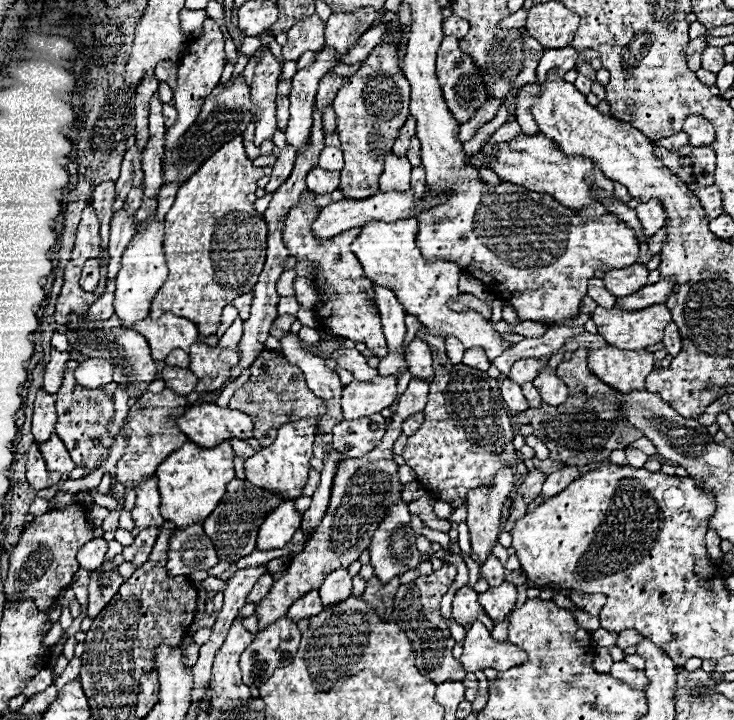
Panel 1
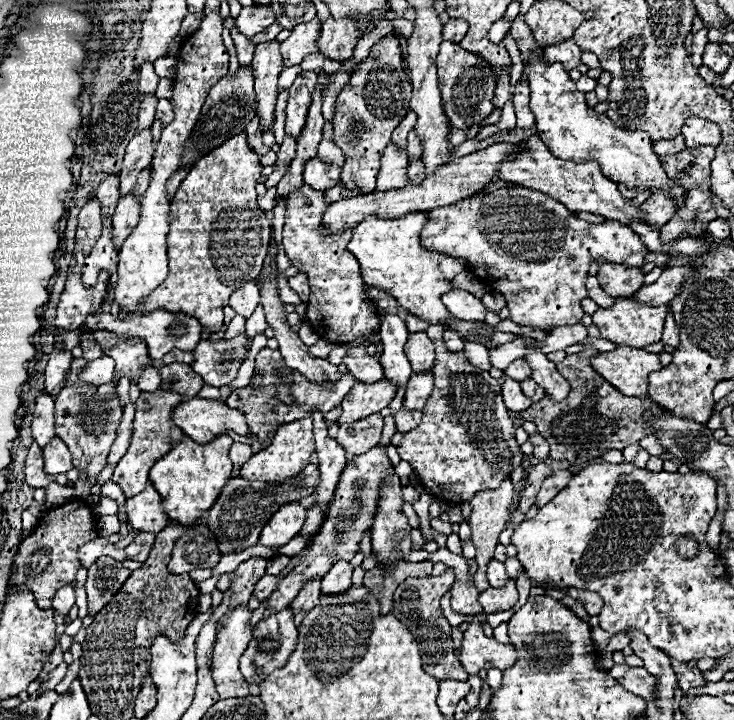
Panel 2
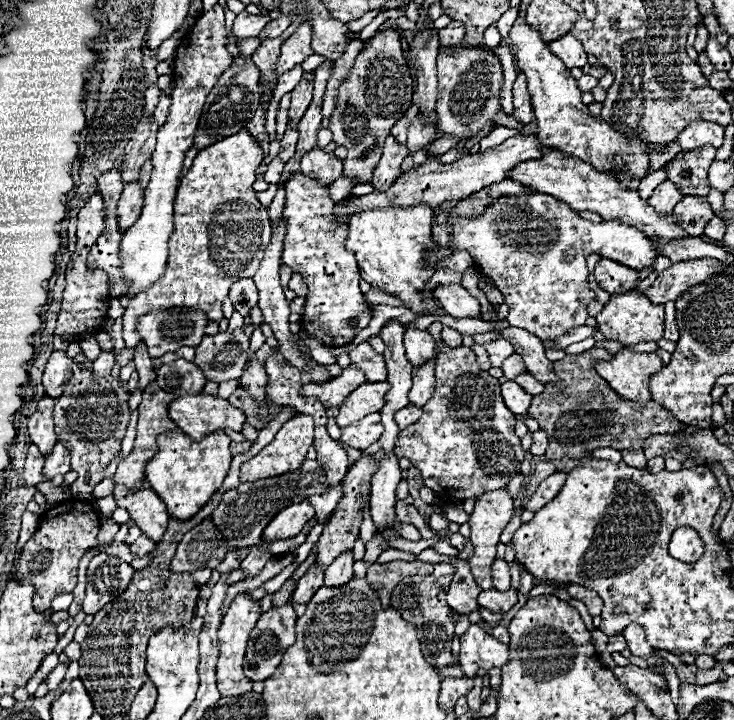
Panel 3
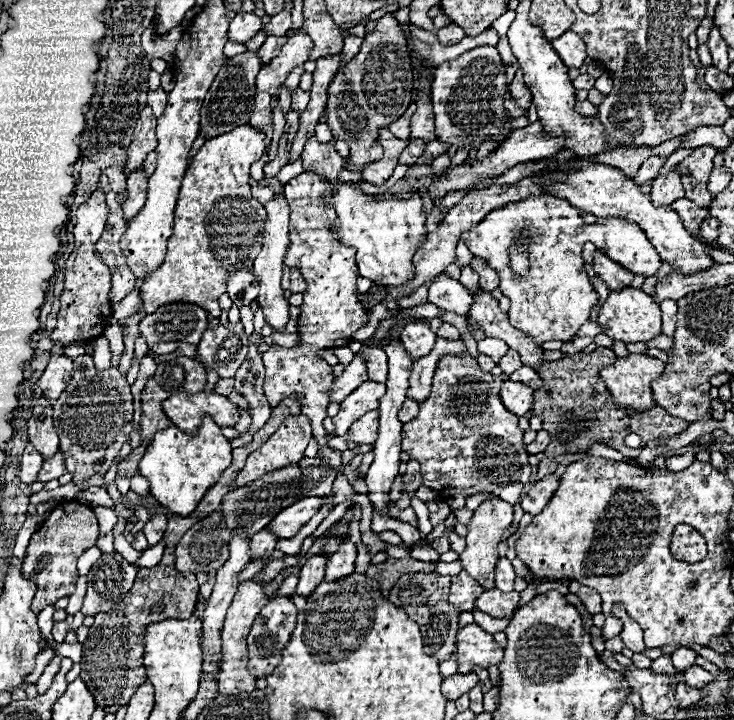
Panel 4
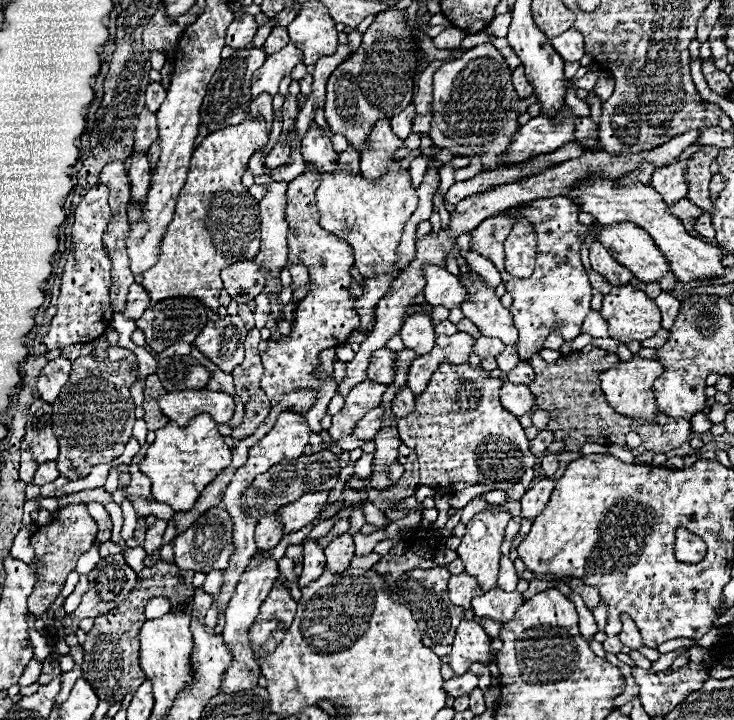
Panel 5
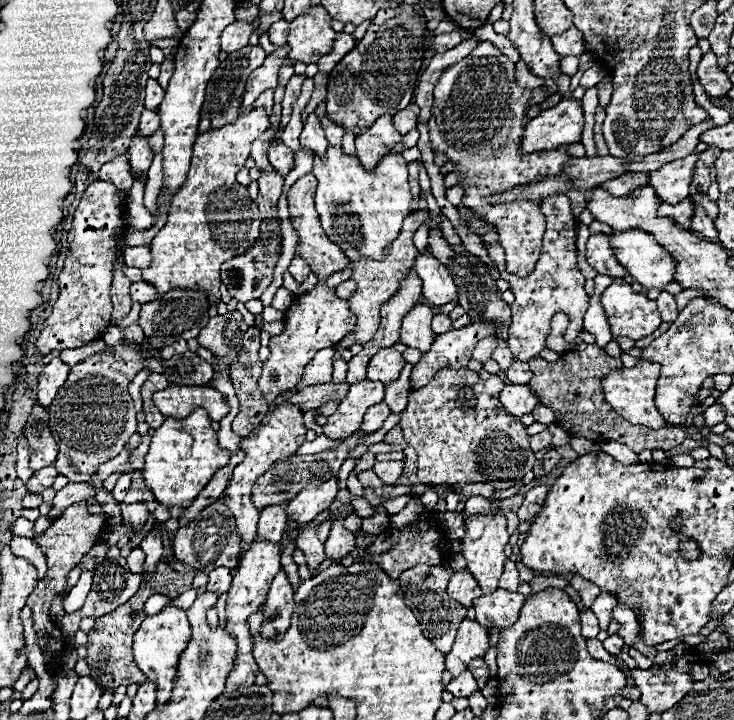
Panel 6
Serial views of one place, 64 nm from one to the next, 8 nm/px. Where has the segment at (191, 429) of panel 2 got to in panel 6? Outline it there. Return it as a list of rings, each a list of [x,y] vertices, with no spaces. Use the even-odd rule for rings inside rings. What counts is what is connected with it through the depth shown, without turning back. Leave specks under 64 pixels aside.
[[[168,386],[166,390],[154,392],[152,402],[164,416],[174,416],[174,418],[186,418],[188,412],[192,412],[196,408],[204,408],[208,412],[208,418],[214,422],[220,422],[228,414],[228,406],[224,402],[224,396],[210,386]]]

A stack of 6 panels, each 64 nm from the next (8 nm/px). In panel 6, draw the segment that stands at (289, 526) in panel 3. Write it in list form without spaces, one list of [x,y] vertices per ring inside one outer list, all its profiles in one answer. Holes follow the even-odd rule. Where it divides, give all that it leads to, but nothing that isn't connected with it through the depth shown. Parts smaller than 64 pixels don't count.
[[[330,478],[318,486],[308,486],[300,490],[300,494],[288,502],[288,516],[300,526],[304,522],[312,522],[320,512],[324,512],[338,496],[340,480]]]

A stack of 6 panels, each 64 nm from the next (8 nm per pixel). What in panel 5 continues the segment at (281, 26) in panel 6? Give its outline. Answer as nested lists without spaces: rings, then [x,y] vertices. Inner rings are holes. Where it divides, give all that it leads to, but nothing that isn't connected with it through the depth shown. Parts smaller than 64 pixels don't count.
[[[272,28],[270,36],[268,36],[266,44],[264,44],[264,50],[266,50],[266,54],[272,54],[272,52],[280,50],[282,46],[286,46],[288,42],[290,42],[290,40],[288,40],[286,28]]]

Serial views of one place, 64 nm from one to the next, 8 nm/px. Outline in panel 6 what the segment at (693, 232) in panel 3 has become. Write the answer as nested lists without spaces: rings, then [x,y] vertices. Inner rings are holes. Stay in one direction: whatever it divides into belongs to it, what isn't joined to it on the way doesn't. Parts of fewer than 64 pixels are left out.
[[[686,198],[684,202],[680,202],[680,204],[666,204],[666,202],[662,202],[662,204],[658,206],[658,216],[662,216],[662,218],[672,218],[680,228],[690,230],[692,210],[694,210],[694,204],[692,204],[688,198]]]

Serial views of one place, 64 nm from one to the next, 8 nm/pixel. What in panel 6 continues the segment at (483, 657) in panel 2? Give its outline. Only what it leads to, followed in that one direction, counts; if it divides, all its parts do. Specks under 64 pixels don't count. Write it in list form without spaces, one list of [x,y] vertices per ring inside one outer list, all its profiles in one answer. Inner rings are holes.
[[[462,620],[454,646],[446,654],[446,670],[452,676],[462,674],[464,670],[468,670],[472,658],[484,656],[488,646],[488,632],[484,630],[484,626],[476,624],[474,620]]]

